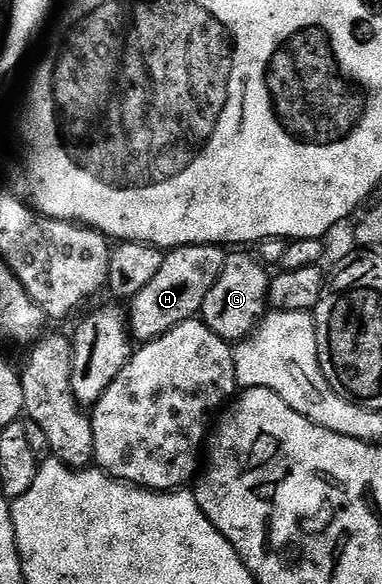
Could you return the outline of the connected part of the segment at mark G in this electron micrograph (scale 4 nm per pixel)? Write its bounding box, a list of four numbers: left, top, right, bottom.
[200,251,270,342]

